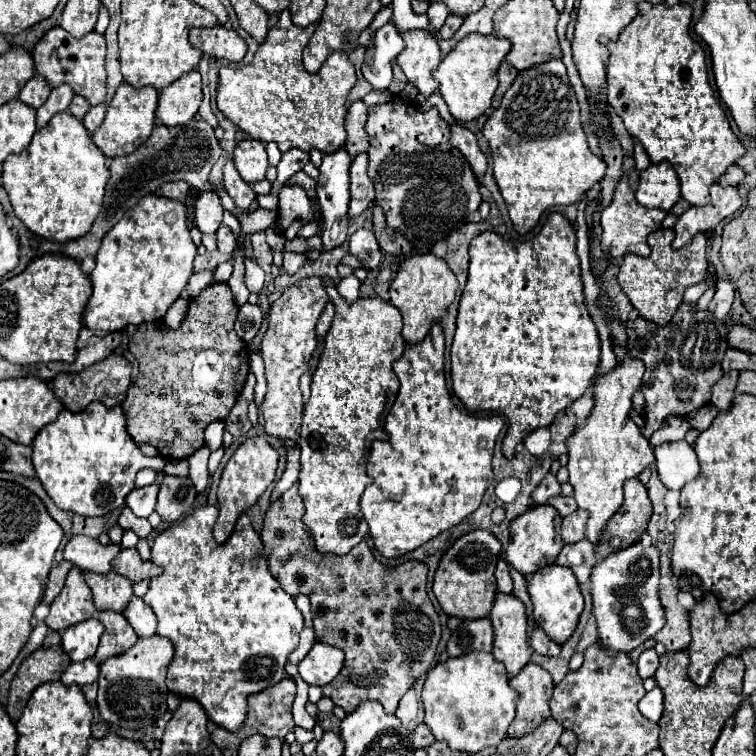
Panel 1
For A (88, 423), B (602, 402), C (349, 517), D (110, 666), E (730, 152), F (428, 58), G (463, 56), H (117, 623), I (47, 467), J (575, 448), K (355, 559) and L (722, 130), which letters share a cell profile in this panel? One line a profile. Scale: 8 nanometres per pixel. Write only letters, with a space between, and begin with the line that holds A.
A I
B J
C
D
E L
F
G
H
K

